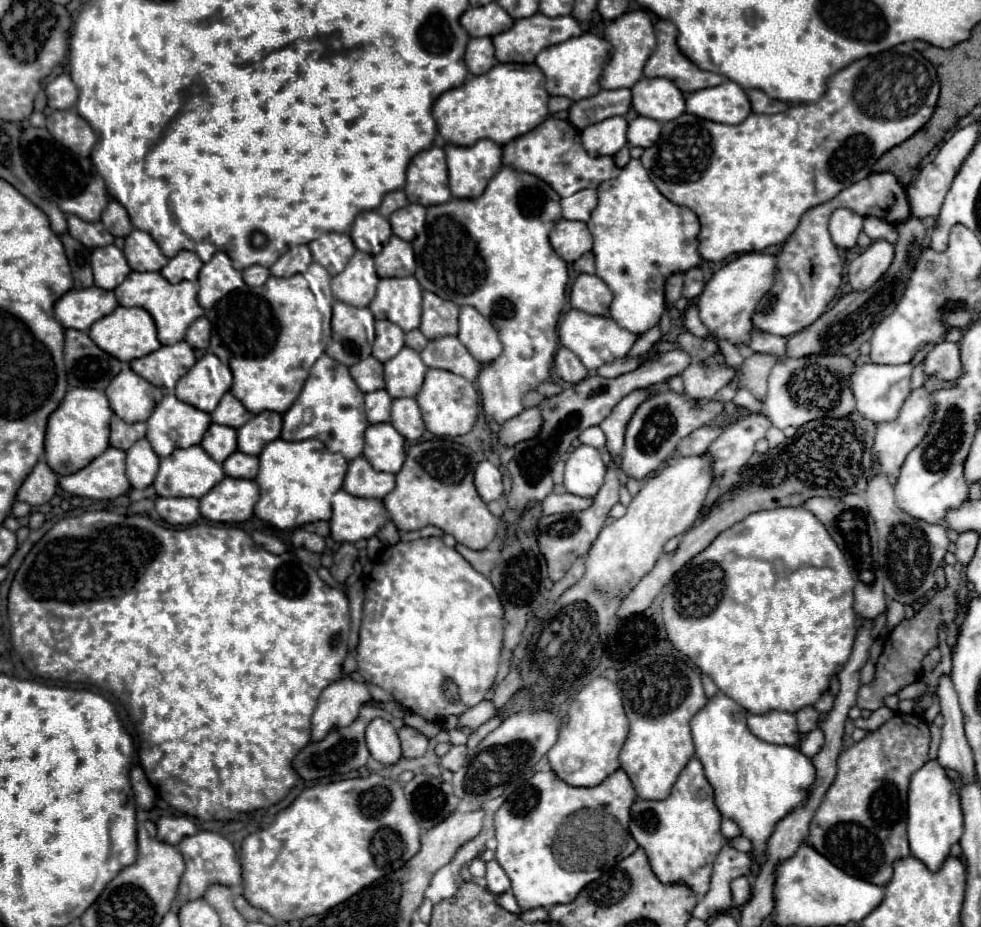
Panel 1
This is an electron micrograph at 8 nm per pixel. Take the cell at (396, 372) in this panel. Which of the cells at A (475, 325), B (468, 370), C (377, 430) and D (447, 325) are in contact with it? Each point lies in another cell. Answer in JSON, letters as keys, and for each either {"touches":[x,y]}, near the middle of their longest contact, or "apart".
{"A":"apart","B":{"touches":[422,360]},"C":"apart","D":"apart"}

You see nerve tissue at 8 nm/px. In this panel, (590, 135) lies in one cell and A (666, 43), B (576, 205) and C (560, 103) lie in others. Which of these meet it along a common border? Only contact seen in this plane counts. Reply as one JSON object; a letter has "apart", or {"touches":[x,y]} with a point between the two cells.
{"A":"apart","B":"apart","C":"apart"}

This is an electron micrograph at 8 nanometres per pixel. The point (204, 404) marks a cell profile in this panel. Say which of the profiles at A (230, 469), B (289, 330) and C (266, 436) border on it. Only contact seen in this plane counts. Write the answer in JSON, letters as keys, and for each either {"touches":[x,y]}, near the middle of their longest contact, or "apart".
{"A":"apart","B":{"touches":[232,375]},"C":"apart"}

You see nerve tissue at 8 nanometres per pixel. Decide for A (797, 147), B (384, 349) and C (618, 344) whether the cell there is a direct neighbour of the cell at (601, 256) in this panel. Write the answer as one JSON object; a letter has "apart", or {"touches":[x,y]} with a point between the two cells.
{"A":{"touches":[678,205]},"B":"apart","C":{"touches":[622,326]}}

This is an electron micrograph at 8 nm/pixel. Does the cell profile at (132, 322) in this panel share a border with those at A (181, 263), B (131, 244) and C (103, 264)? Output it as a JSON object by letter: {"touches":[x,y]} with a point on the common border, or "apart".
{"A":"apart","B":"apart","C":"apart"}

